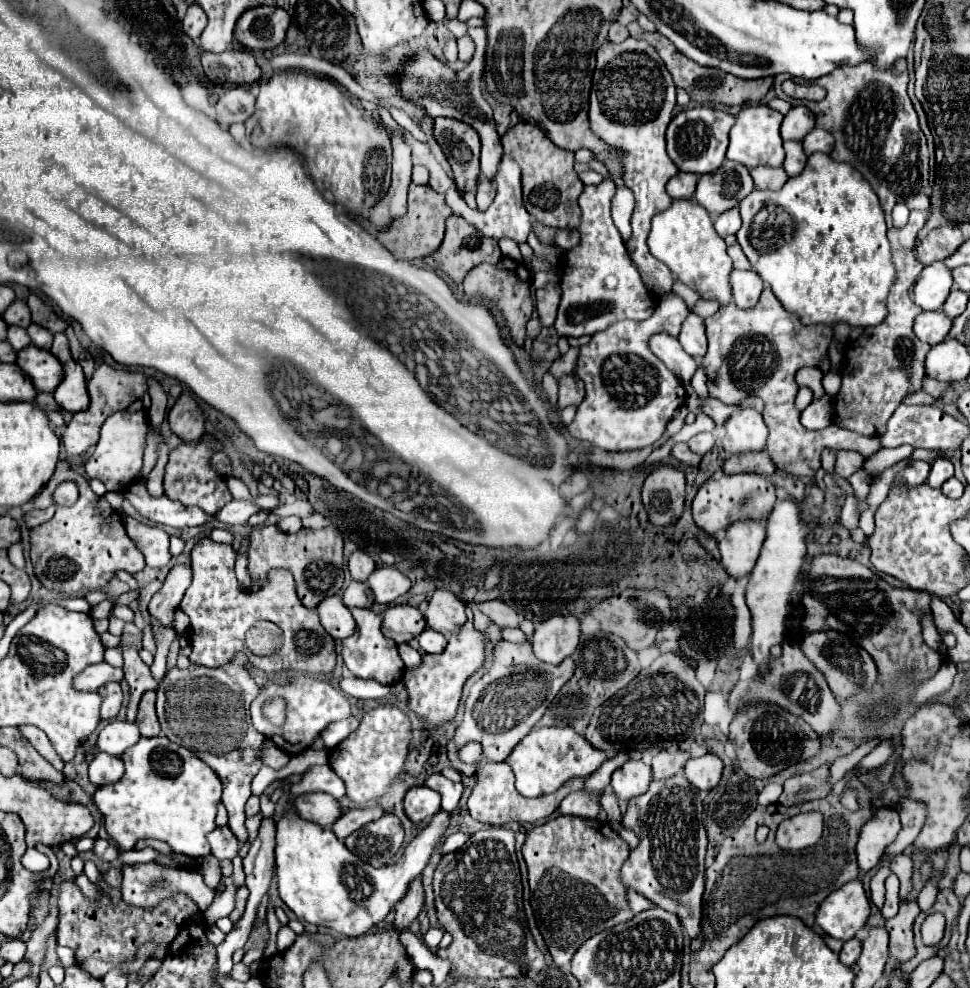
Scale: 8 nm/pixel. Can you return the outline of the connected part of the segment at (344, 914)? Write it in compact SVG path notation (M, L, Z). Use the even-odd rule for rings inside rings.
M289 809L277 825L275 873L279 897L305 923L325 927L335 935L351 939L361 937L383 923L389 911L407 895L411 881L421 875L447 825L449 813L439 811L431 819L429 827L411 841L395 865L385 865L375 871L371 865L363 867L363 861L353 855L331 829L313 825Z

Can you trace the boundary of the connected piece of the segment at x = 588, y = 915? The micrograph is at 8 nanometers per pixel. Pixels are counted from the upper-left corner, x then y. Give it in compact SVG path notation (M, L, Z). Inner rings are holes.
M557 815L545 825L535 827L525 843L523 843L523 857L529 871L529 885L531 885L531 907L537 917L539 931L553 955L557 967L565 967L573 953L581 947L583 941L593 937L599 931L611 929L623 921L629 921L633 913L627 907L625 887L617 881L617 873L627 859L625 847L629 847L613 829L609 831L609 823L571 815Z

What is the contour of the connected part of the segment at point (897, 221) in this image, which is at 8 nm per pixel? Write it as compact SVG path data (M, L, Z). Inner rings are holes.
M897 203L893 207L893 225L903 227L907 223L907 217L909 217L909 209L903 203Z

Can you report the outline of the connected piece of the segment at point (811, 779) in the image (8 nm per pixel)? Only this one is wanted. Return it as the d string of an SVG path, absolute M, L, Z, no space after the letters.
M823 765L811 773L803 773L787 779L779 803L783 807L799 807L813 799L827 797L831 793L831 785L827 783L827 777L829 777L829 765Z

